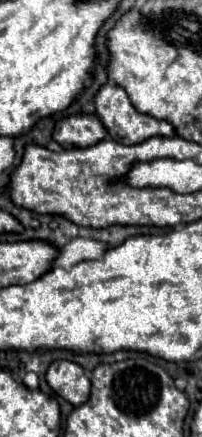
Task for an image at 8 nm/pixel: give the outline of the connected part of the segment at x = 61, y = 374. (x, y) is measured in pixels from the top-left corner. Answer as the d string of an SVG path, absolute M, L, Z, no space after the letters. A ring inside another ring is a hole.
M56 360L50 364L46 372L48 386L62 396L66 402L80 406L88 400L90 394L90 380L84 374L82 366L68 362L68 360Z

